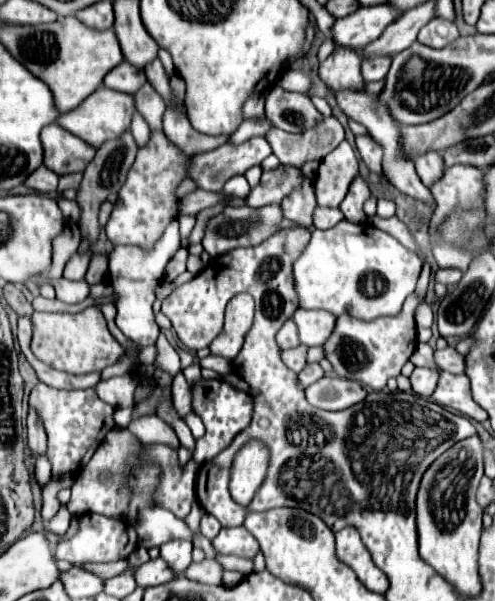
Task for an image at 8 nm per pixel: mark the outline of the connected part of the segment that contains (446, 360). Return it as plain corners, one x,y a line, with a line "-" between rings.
447,345
445,349
435,349
435,363
441,371
449,371
449,373
463,373
465,371
463,355
459,355
451,345

